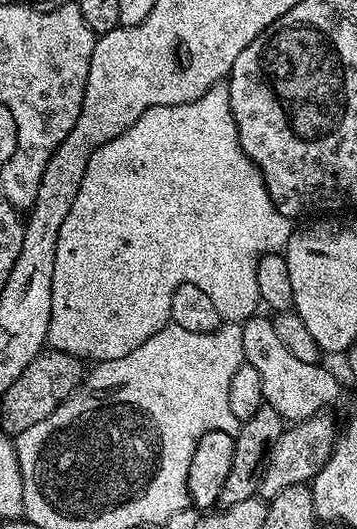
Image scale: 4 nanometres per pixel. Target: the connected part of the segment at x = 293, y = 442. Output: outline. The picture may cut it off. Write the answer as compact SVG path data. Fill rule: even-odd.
M320 412L304 422L288 425L283 431L281 440L277 440L277 448L269 456L269 464L259 481L258 497L270 500L277 496L277 492L285 492L285 488L293 488L310 483L325 468L329 456L335 447L337 426L330 418L330 413Z

